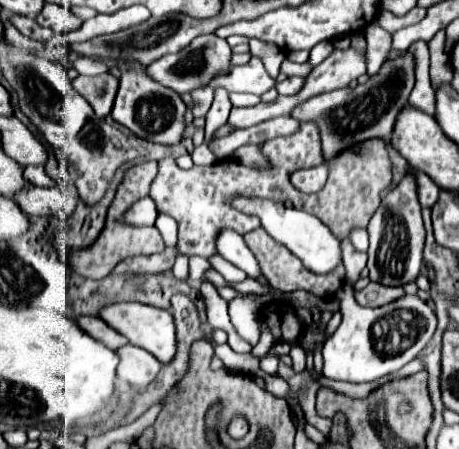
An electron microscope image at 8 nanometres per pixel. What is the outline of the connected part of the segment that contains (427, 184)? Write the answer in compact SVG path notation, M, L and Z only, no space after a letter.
M408 169L406 173L414 175L416 179L416 191L418 191L418 201L422 207L432 207L438 199L440 187L426 175L426 173L418 173L418 169Z

